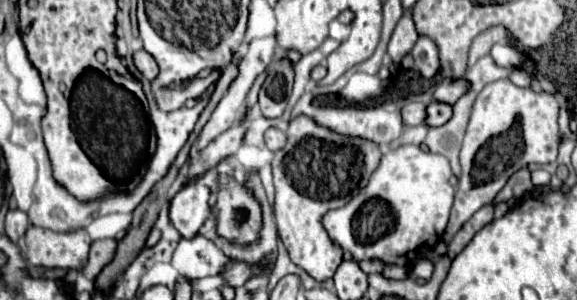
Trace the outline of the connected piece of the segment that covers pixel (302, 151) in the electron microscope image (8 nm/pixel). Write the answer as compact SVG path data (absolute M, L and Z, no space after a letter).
M300 115L290 121L286 145L274 153L274 219L278 237L282 239L290 259L310 273L316 281L330 279L342 263L342 249L332 243L322 227L322 215L330 209L346 205L350 195L362 189L380 163L380 147L364 141L338 135L320 127L310 117Z

